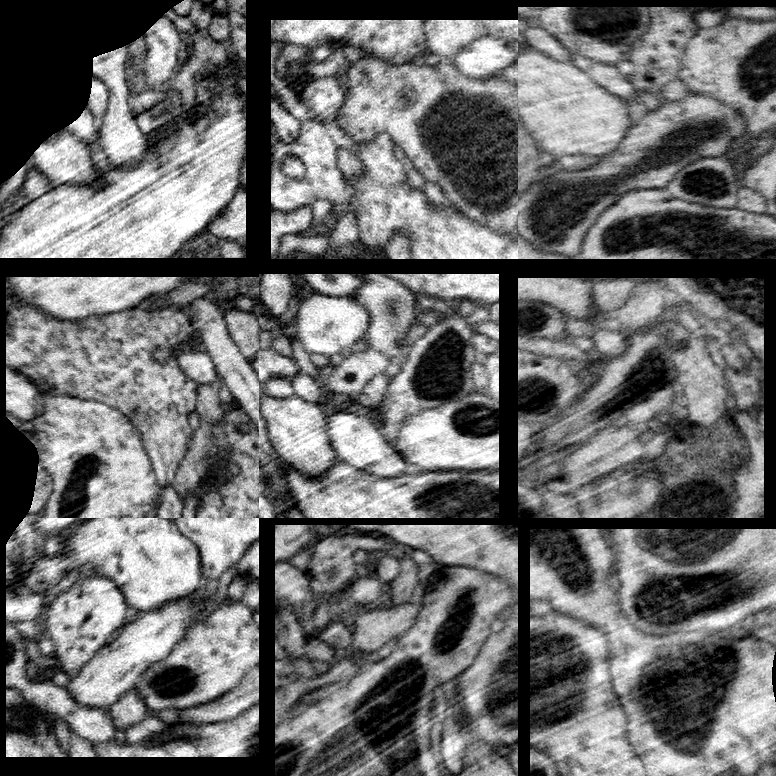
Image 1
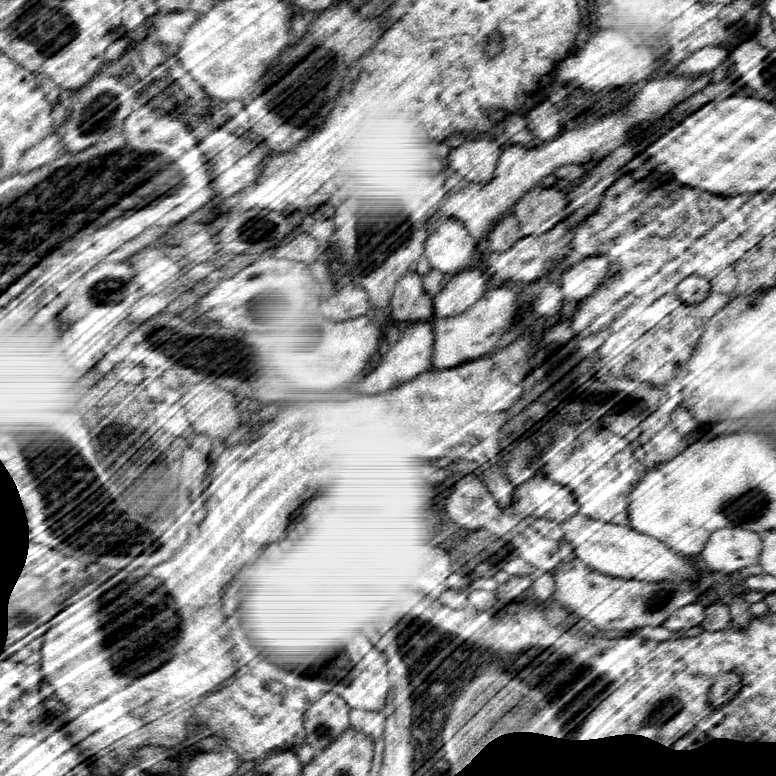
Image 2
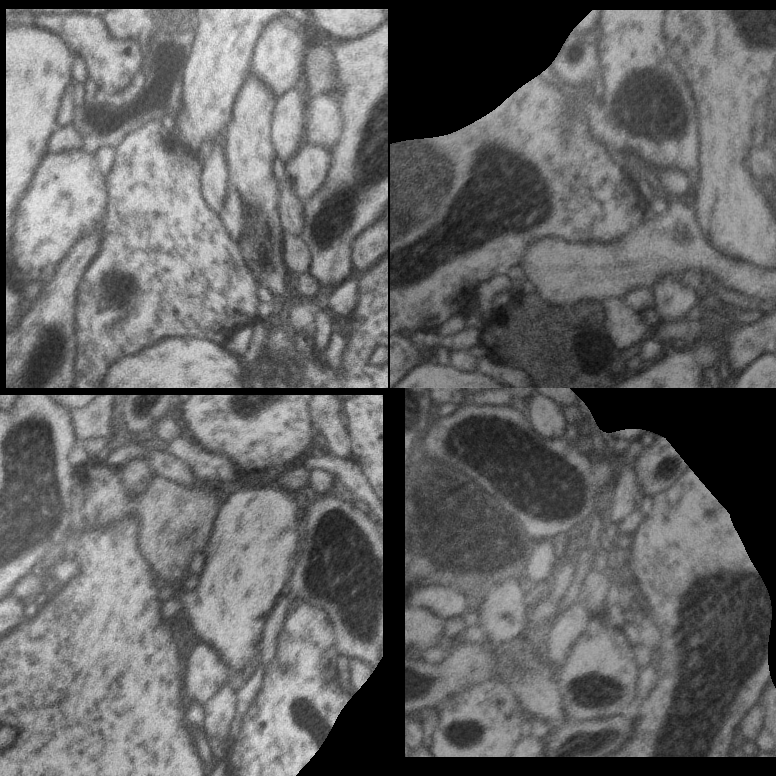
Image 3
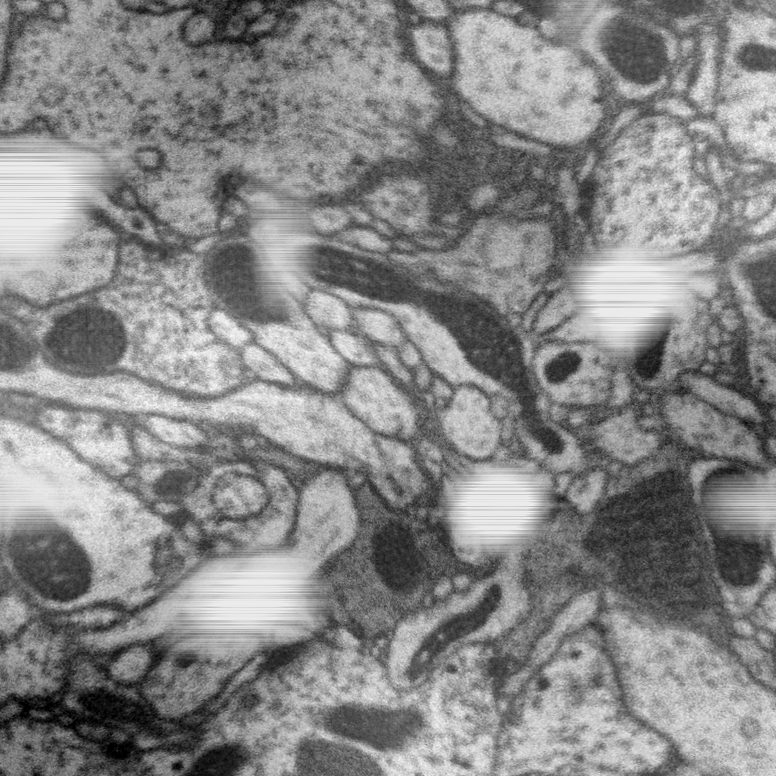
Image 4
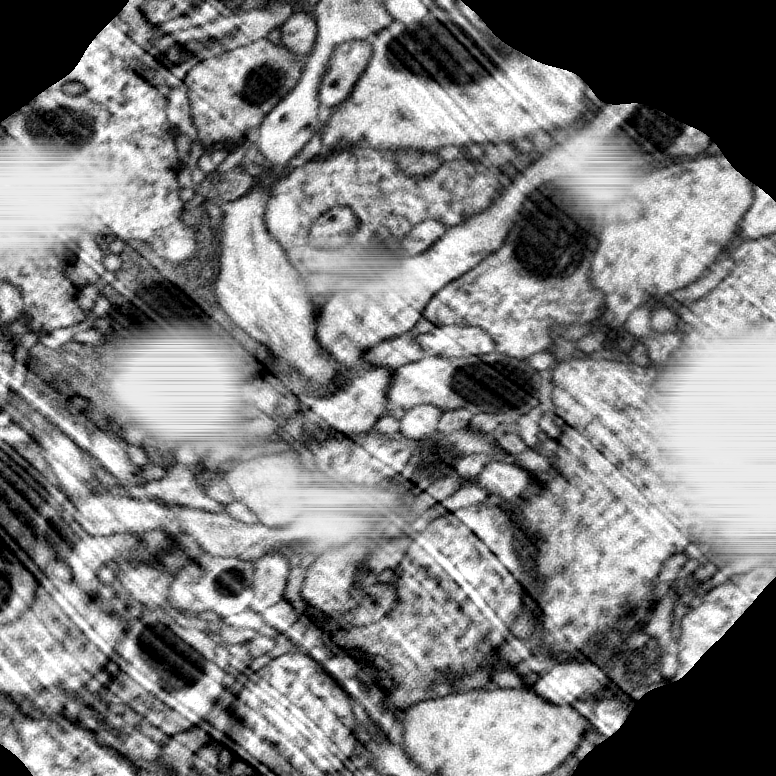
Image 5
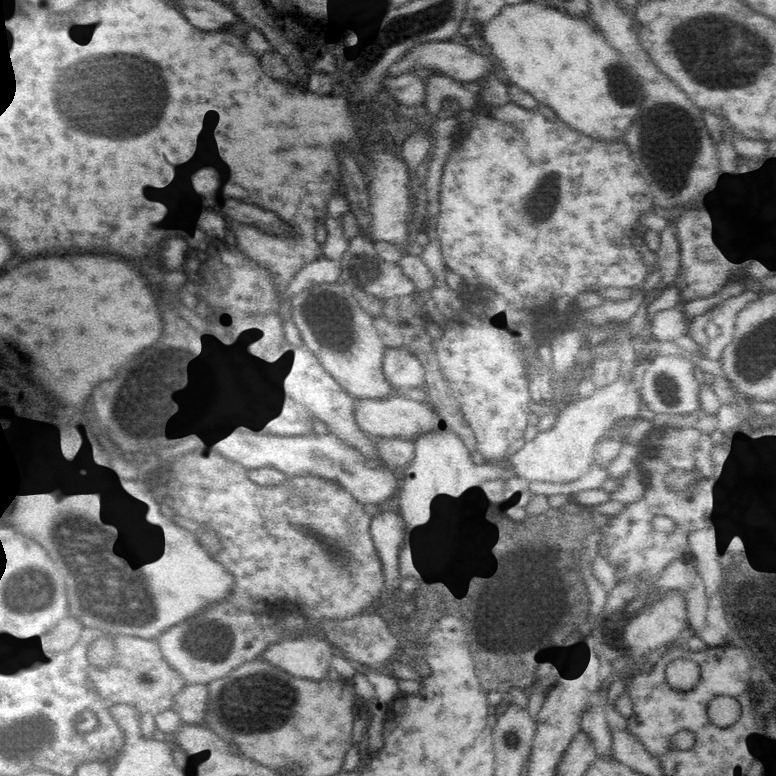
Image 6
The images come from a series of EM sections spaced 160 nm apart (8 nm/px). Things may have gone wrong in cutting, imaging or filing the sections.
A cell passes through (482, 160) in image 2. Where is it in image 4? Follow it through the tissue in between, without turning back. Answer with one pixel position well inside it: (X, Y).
(328, 219)

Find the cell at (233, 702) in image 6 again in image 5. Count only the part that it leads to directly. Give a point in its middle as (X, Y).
(232, 94)

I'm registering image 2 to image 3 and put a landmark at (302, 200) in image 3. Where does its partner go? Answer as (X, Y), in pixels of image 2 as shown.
(479, 235)

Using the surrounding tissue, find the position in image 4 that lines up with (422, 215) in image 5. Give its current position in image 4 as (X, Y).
(176, 442)

